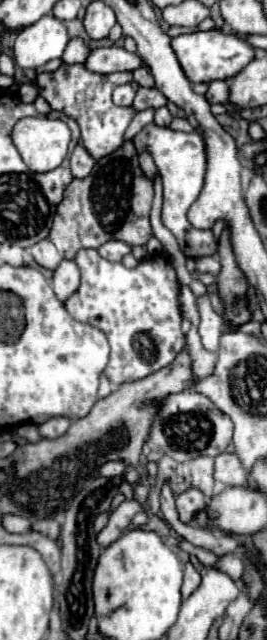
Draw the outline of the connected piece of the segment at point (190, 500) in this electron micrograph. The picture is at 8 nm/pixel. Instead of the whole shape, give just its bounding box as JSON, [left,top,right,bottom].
[177,487,209,523]

